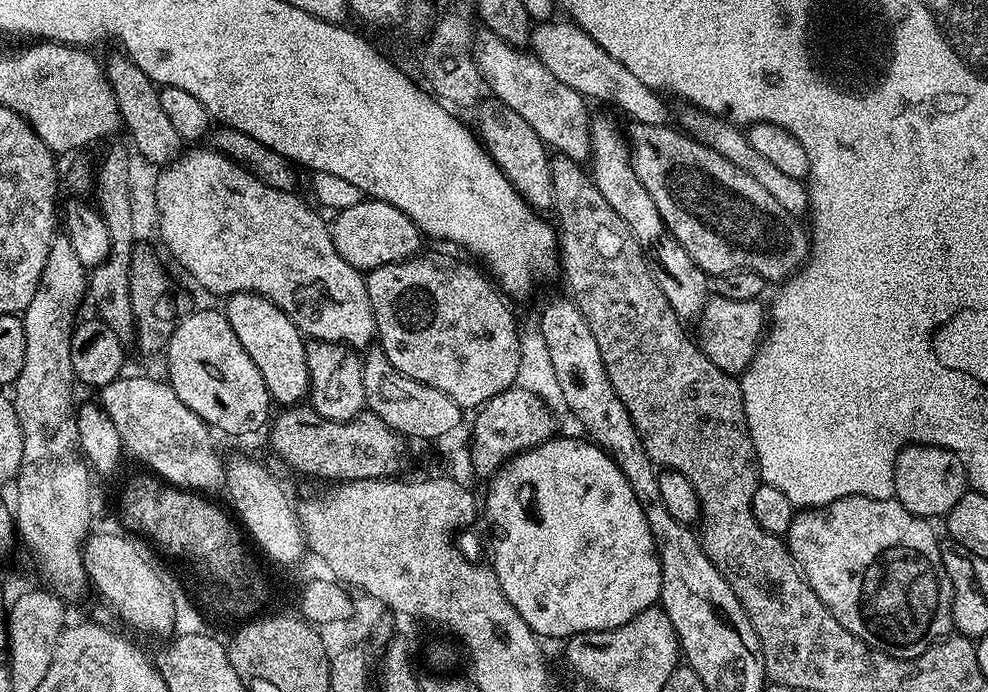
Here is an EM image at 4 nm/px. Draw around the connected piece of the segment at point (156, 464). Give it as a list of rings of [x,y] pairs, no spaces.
[[[121,375],[119,380],[110,382],[105,388],[99,389],[98,403],[106,414],[118,426],[118,434],[122,438],[125,449],[132,452],[148,468],[153,468],[157,472],[155,475],[161,481],[167,482],[175,487],[199,492],[201,494],[216,494],[225,487],[224,474],[226,469],[225,457],[220,457],[220,452],[216,449],[216,444],[212,441],[214,437],[213,429],[209,428],[194,410],[190,410],[174,394],[171,384],[163,379],[151,380],[148,376],[128,376]]]

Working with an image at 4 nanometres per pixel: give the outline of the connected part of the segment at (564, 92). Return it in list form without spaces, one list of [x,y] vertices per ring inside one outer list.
[[[487,30],[481,33],[474,44],[474,55],[487,91],[491,95],[493,92],[499,103],[524,118],[549,149],[571,160],[587,161],[592,154],[592,120],[584,105],[587,104],[585,97],[570,90],[566,82],[558,82],[558,78],[527,51],[502,42],[502,38]]]

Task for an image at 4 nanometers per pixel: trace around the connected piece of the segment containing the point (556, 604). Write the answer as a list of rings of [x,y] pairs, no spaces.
[[[568,436],[562,437],[561,440],[545,440],[536,448],[512,457],[491,477],[490,483],[492,485],[488,488],[488,520],[496,527],[496,533],[492,536],[490,567],[496,573],[502,586],[502,594],[506,594],[510,606],[514,606],[514,610],[518,610],[518,614],[526,618],[526,626],[530,626],[530,630],[536,633],[537,637],[553,636],[554,639],[563,641],[569,636],[577,636],[583,632],[601,632],[617,628],[659,601],[660,559],[656,556],[650,526],[646,526],[646,514],[642,514],[642,506],[638,506],[638,498],[634,498],[634,490],[630,490],[630,482],[626,482],[622,470],[618,470],[612,457],[599,444],[584,438],[571,440]]]

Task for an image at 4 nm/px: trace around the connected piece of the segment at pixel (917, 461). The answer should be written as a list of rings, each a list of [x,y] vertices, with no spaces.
[[[909,444],[898,454],[892,490],[895,499],[906,510],[910,510],[910,514],[925,518],[947,517],[948,511],[964,497],[969,488],[968,471],[957,452],[929,444]]]

